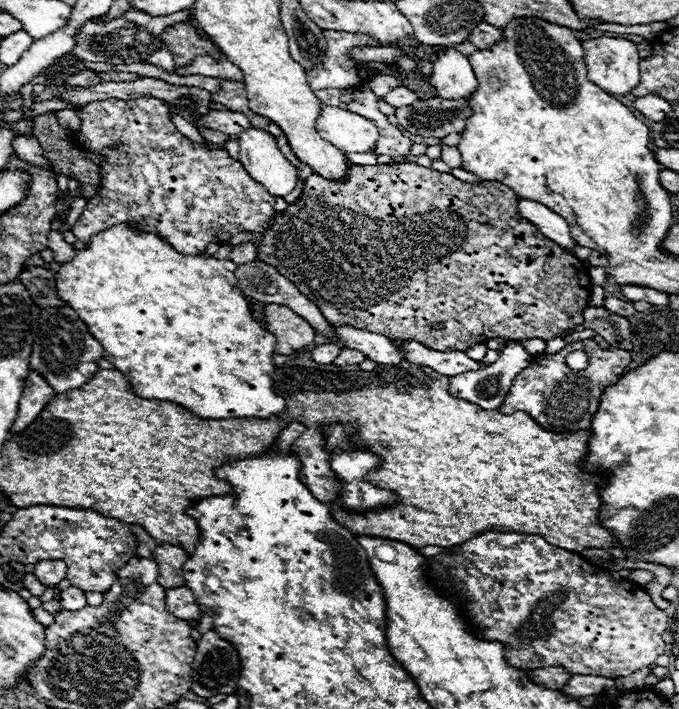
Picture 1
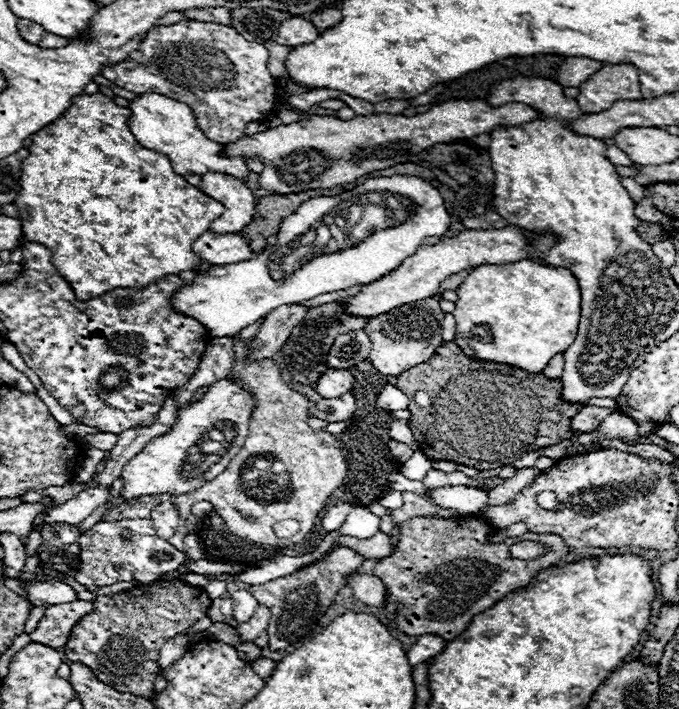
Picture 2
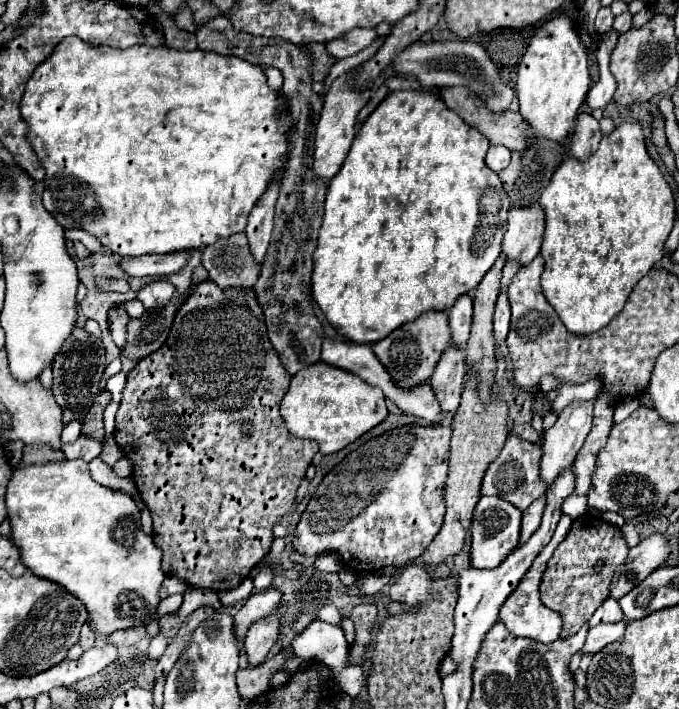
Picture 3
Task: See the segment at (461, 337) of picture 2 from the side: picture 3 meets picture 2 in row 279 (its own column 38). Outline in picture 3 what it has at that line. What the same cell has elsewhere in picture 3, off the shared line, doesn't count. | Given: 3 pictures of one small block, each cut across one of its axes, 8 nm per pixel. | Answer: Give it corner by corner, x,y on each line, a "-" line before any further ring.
62,460
14,470
8,482
6,508
12,524
10,538
20,548
22,562
36,576
58,582
80,598
96,634
110,636
116,630
146,626
156,616
156,608
160,604
158,592
166,578
160,568
162,550
154,544
154,538
142,530
136,502
126,492
94,482
84,460

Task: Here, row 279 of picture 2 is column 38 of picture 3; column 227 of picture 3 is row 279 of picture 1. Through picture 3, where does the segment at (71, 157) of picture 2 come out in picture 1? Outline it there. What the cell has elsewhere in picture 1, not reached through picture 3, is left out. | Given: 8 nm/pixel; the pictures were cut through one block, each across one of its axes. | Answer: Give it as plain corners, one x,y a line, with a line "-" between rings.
118,224
110,230
104,230
96,236
92,236
92,240
86,248
76,250
74,258
60,266
60,270
56,272
56,294
58,294
58,298
62,298
66,304
70,304
78,312
78,316
86,322
90,334
104,346
104,358
108,362
112,362
122,374
128,376
134,390
142,398
180,404
200,418
244,418
244,416
268,418
268,416
284,410
284,400
272,392
272,372
276,368
272,362
272,354
276,348
276,338
252,318
248,302
246,302
242,290
238,288
238,278
234,274
236,268
238,268
238,264
234,264
232,260
218,260
218,258
212,258
206,254
202,254
202,256
180,254
154,232
148,234
132,224

